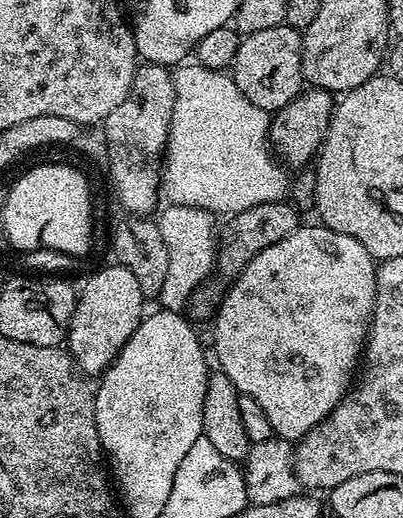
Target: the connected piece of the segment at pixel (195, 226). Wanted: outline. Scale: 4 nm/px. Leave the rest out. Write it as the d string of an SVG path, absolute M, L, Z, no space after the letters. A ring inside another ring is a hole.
M170 204L161 209L162 217L156 223L160 234L164 234L164 246L168 246L168 274L164 286L160 286L157 303L167 312L182 312L188 301L216 268L215 217L202 208Z

